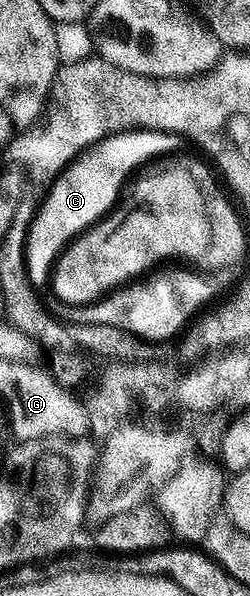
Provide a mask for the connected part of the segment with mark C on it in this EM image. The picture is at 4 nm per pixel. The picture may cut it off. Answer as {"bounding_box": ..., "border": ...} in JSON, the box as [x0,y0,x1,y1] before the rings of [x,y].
{"bounding_box":[25,130,181,286],"border":[[[130,130],[127,134],[112,134],[110,138],[96,142],[73,159],[52,179],[53,187],[50,188],[49,195],[44,195],[33,225],[29,228],[29,240],[25,248],[29,279],[39,286],[43,282],[48,283],[52,264],[56,263],[67,243],[88,230],[94,222],[100,222],[114,209],[118,201],[117,193],[120,192],[125,177],[148,158],[179,149],[181,142],[178,135],[163,130]]]}

